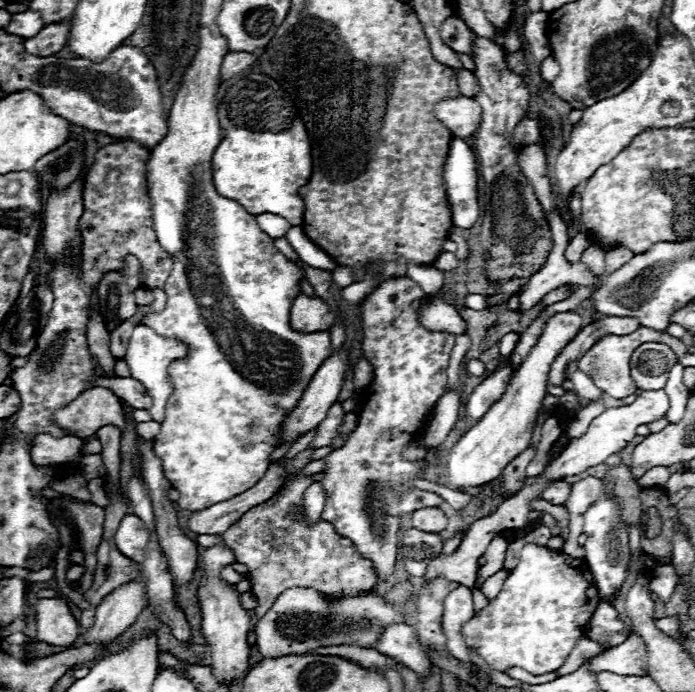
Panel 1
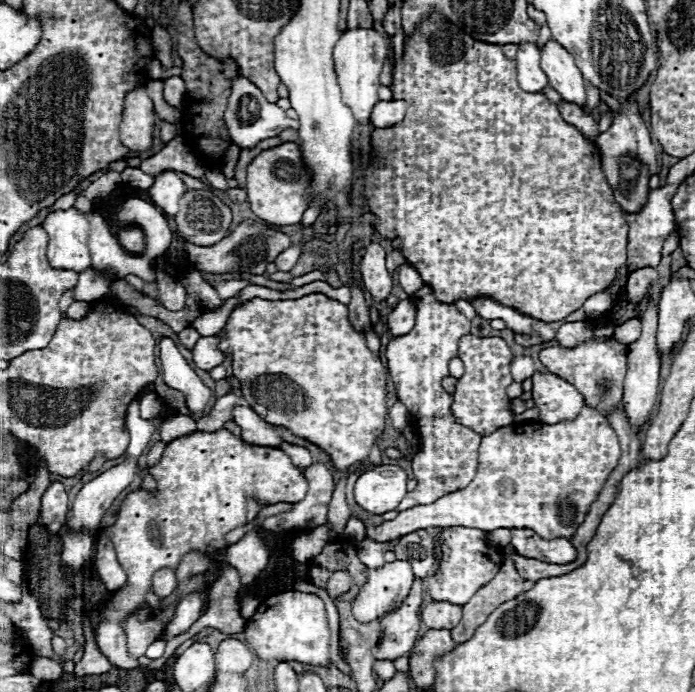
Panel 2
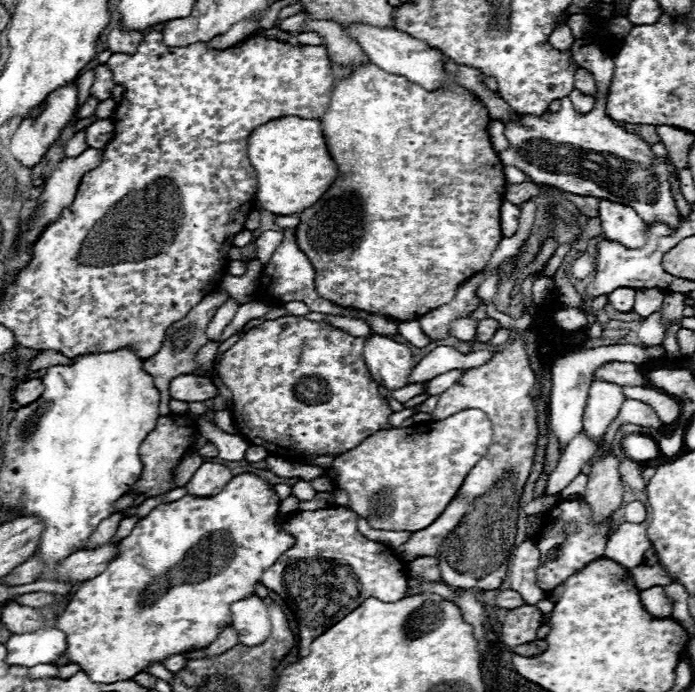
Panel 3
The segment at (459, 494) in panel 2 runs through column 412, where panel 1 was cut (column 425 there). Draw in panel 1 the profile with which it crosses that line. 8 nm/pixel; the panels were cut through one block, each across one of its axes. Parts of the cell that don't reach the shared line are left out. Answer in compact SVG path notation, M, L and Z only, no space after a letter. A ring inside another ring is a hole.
M420 508L412 514L412 528L422 532L442 532L446 528L448 518L440 508Z

